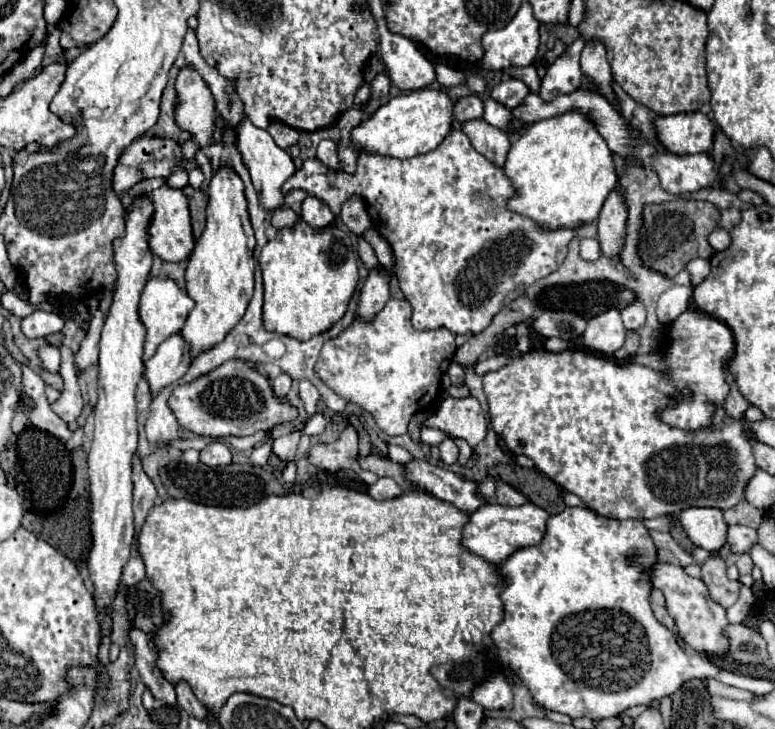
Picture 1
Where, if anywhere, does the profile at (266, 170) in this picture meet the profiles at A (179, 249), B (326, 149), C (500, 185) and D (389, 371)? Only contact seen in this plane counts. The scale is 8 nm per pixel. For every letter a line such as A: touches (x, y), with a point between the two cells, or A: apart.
A: apart
B: apart
C: touches (286, 181)
D: apart

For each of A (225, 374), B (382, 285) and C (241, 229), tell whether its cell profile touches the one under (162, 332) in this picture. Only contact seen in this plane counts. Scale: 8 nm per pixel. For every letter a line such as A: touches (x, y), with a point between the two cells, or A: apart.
A: apart
B: apart
C: touches (190, 311)

